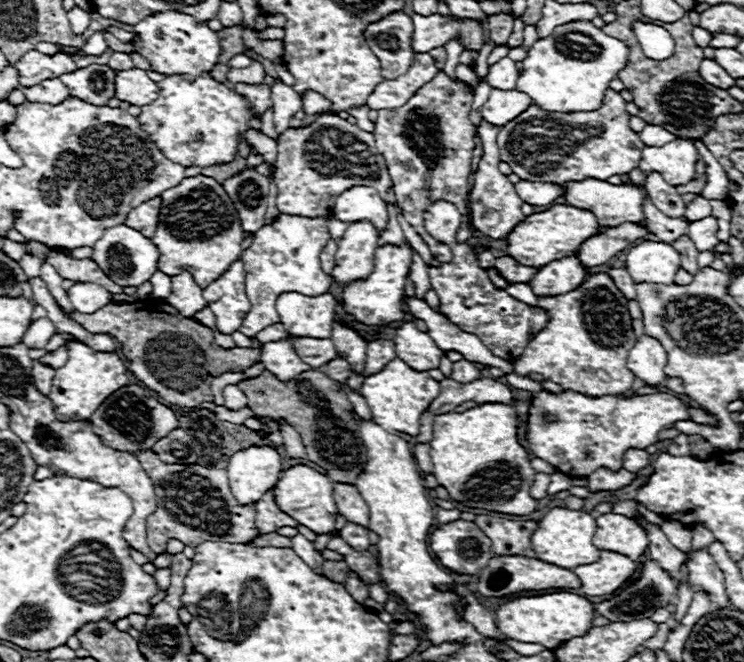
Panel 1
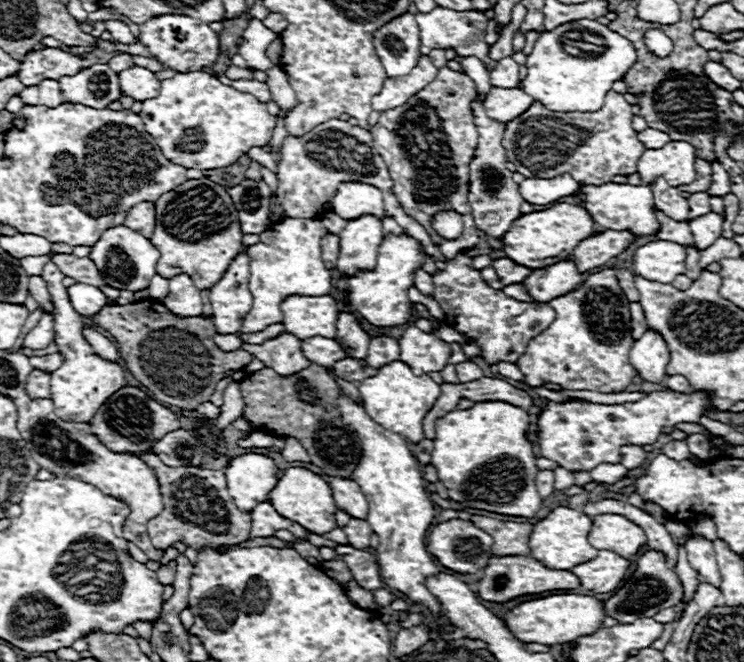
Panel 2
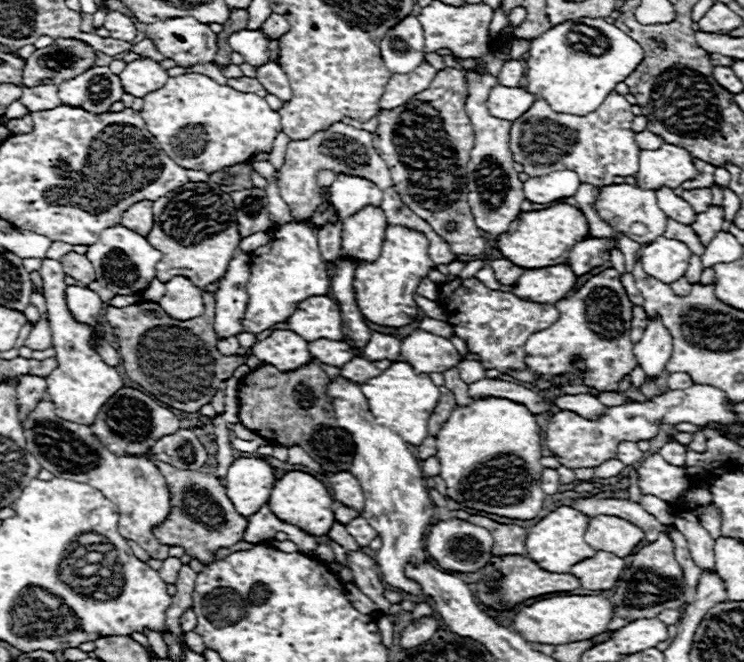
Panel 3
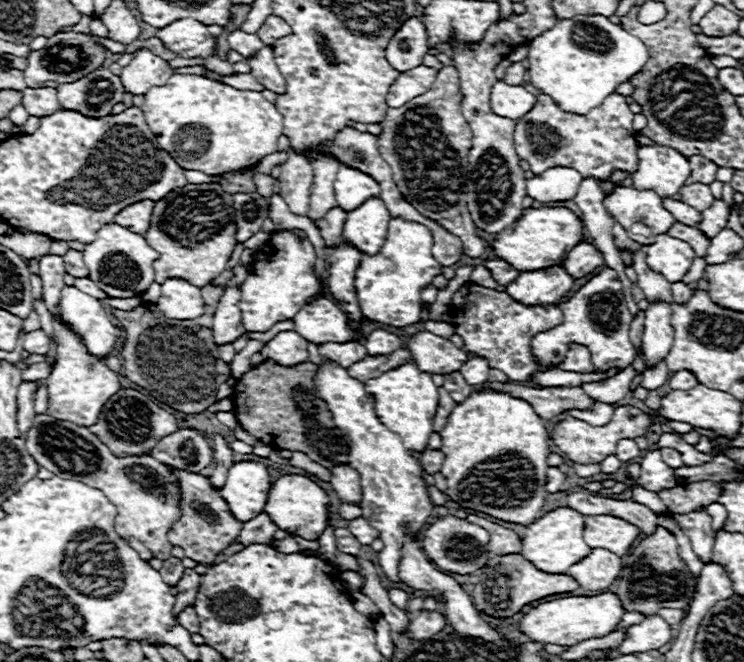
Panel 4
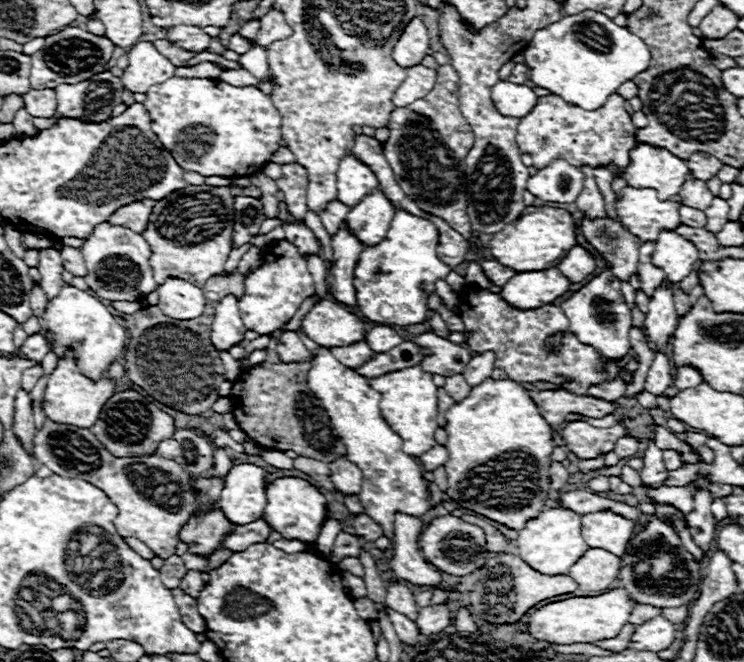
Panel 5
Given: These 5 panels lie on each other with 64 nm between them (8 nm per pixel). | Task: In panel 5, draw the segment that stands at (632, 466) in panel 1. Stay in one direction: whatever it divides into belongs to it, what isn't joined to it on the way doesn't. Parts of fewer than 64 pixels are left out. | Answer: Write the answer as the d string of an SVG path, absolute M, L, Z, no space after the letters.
M626 436L626 438L620 438L614 446L614 452L618 454L618 458L632 458L636 452L638 452L638 446L640 442L632 436Z

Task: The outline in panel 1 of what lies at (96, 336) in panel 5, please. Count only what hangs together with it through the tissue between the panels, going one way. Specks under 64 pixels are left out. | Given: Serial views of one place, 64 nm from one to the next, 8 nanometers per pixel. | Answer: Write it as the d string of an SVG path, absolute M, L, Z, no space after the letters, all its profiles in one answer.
M76 282L68 290L68 298L70 298L72 306L78 312L84 312L84 314L96 312L102 306L112 302L112 294L106 288L102 288L98 284L92 284L92 282Z

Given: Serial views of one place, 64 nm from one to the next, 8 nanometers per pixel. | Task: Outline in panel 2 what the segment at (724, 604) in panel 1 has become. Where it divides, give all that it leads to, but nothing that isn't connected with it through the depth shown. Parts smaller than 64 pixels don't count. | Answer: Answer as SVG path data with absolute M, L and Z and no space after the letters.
M692 536L692 538L688 540L688 544L686 544L686 554L688 554L690 566L698 572L698 580L700 580L700 582L708 582L708 584L720 588L722 576L720 576L720 572L718 572L716 560L714 560L712 542Z

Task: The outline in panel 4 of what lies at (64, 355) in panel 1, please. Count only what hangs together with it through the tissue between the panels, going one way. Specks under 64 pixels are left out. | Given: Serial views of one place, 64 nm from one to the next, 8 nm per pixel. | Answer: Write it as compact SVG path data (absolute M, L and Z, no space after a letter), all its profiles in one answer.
M40 362L40 364L32 364L28 370L22 372L24 380L44 380L46 376L50 376L52 372L52 364L50 362Z

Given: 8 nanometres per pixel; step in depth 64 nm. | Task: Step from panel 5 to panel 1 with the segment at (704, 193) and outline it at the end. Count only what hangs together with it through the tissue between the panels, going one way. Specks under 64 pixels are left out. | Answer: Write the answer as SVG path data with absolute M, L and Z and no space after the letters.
M696 196L696 200L686 206L686 218L688 218L690 222L692 222L692 220L702 220L702 218L706 218L706 216L710 216L710 214L712 214L712 206L710 206L710 202L708 202L706 198L702 198L702 196Z

